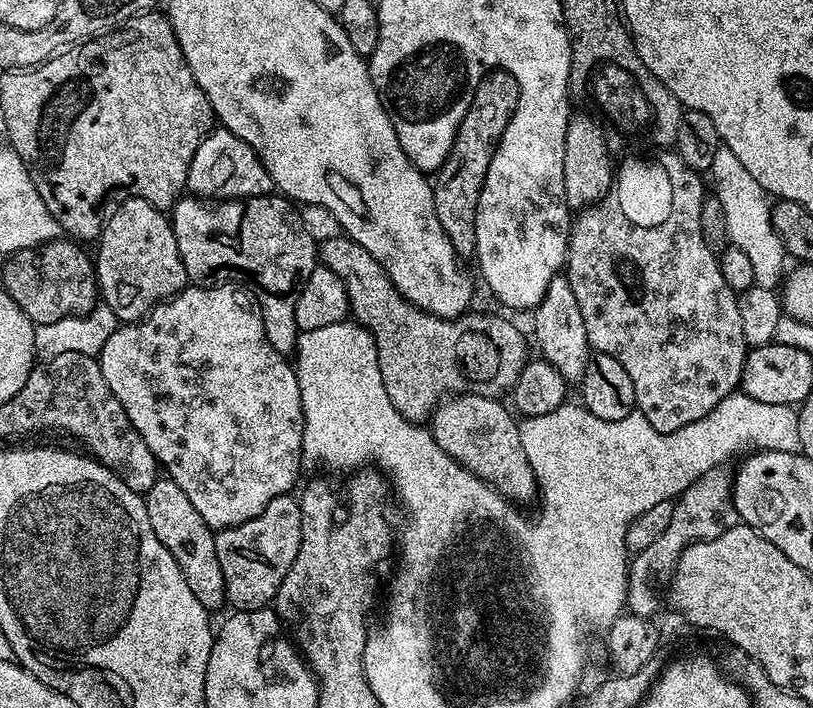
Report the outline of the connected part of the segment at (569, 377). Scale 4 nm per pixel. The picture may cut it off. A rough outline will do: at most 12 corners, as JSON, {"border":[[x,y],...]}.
{"border":[[557,274],[534,315],[539,355],[569,385],[590,345],[578,298]]}

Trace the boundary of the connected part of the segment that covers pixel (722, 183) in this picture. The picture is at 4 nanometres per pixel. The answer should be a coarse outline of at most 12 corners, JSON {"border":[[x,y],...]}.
{"border":[[723,146],[712,158],[731,247],[757,274],[786,249],[772,225],[773,201]]}

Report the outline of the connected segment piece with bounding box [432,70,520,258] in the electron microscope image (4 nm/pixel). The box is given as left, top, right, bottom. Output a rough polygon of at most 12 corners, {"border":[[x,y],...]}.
{"border":[[492,70],[475,85],[432,184],[457,257],[476,250],[480,191],[520,91]]}

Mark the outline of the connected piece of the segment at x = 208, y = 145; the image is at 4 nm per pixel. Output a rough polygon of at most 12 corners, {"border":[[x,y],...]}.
{"border":[[231,130],[209,132],[186,188],[225,201],[274,185],[256,151]]}

